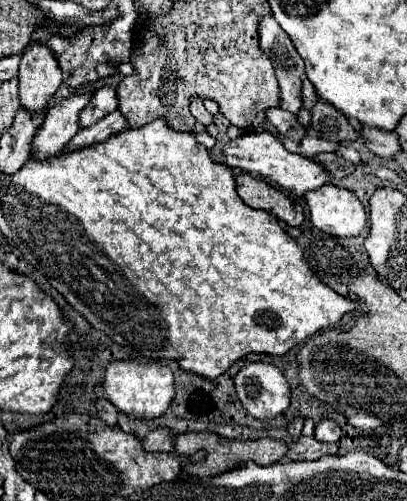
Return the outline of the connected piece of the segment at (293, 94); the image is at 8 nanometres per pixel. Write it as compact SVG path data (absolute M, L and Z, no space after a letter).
M273 17L261 19L259 43L275 67L275 75L281 89L279 107L297 115L301 109L301 77L305 73L303 59L295 51L289 35L279 27L279 23Z

